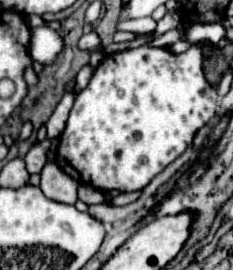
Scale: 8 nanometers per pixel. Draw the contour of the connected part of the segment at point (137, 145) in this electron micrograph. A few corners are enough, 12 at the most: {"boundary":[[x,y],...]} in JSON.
{"boundary":[[198,47],[106,55],[56,163],[144,189],[216,115]]}

